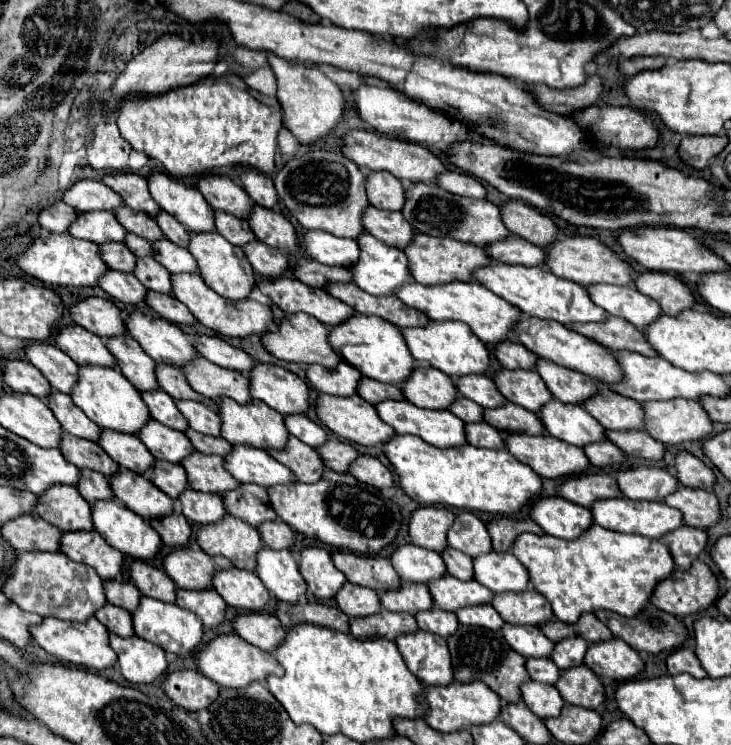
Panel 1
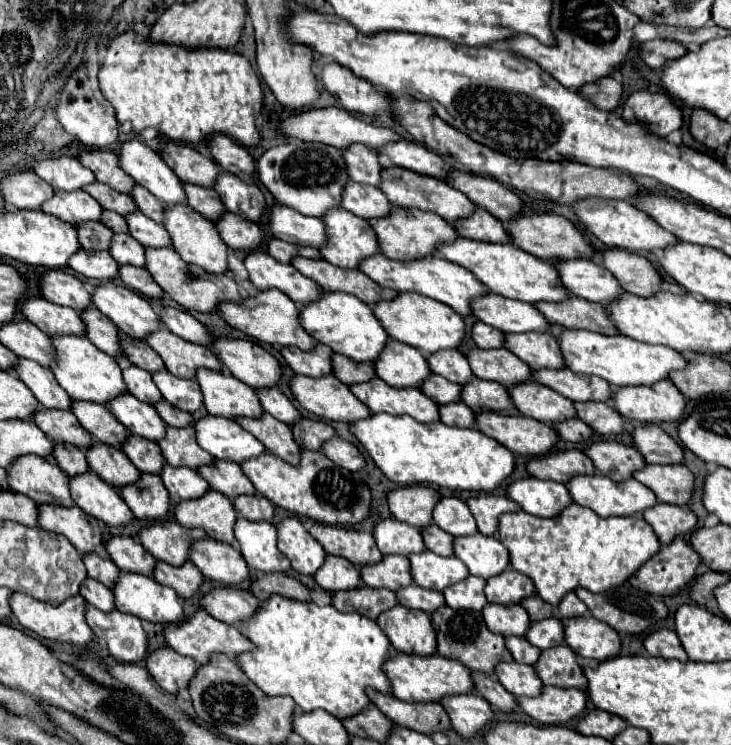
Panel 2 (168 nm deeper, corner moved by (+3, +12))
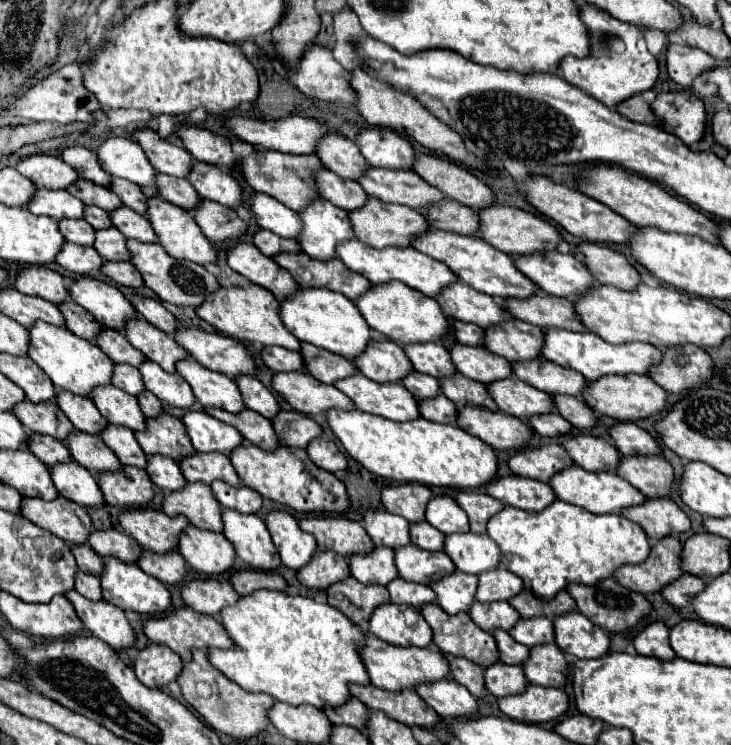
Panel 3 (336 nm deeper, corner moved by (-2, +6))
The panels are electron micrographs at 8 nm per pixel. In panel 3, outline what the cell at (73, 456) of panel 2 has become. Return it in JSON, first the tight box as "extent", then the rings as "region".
{"extent":[27,434,71,466],"region":[[[29,434],[27,446],[47,466],[53,466],[55,462],[71,460],[71,454],[69,454],[67,446],[63,442],[59,442],[59,440],[55,440],[55,438],[51,438],[51,436]]]}

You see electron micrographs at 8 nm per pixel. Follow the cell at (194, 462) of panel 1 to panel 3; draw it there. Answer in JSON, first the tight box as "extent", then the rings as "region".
{"extent":[135,412,195,460],"region":[[[161,412],[155,418],[145,418],[145,426],[147,428],[143,432],[135,432],[135,440],[145,454],[165,454],[173,460],[195,454],[187,434],[183,434],[183,424],[179,418]]]}

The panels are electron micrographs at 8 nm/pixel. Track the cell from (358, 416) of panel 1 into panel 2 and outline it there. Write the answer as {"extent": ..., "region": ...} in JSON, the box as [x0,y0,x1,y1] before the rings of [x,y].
{"extent":[290,376,372,424],"region":[[[294,376],[290,388],[302,408],[326,420],[350,424],[366,420],[372,414],[370,408],[352,394],[350,386],[342,384],[336,376]]]}

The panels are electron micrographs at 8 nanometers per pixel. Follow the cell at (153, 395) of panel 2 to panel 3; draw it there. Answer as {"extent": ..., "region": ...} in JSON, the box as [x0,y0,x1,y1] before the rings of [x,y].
{"extent":[111,364,143,394],"region":[[[115,364],[113,376],[111,376],[111,384],[125,390],[127,394],[139,394],[139,390],[143,390],[143,382],[139,378],[139,370],[129,366],[129,364]]]}

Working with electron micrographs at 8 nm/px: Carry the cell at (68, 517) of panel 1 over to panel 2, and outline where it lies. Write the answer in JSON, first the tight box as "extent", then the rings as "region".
{"extent":[10,456,74,506],"region":[[[22,456],[10,470],[10,488],[40,504],[74,506],[70,496],[70,478],[54,460]]]}

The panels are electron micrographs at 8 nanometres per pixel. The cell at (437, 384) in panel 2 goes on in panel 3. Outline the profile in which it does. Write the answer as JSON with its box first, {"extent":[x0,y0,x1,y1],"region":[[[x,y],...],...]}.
{"extent":[401,372,439,398],"region":[[[409,372],[401,384],[415,396],[415,398],[429,398],[439,394],[439,380],[427,374],[419,374],[419,372]]]}

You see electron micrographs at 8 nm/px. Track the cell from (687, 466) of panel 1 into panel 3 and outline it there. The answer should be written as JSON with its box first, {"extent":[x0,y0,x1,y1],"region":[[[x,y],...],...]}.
{"extent":[609,422,661,456],"region":[[[619,422],[609,428],[609,436],[613,446],[623,456],[637,456],[637,454],[661,454],[661,448],[655,438],[651,438],[645,430],[631,422]]]}

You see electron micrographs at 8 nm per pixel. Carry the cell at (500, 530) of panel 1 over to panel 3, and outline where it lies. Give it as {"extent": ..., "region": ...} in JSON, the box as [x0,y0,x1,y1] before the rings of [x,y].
{"extent":[455,492,503,534],"region":[[[457,492],[455,502],[467,512],[471,532],[475,534],[485,534],[487,520],[503,508],[503,502],[479,492]]]}

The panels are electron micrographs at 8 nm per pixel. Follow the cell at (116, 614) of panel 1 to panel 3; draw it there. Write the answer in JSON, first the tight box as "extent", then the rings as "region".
{"extent":[75,572,101,600],"region":[[[77,572],[75,574],[75,590],[79,594],[83,594],[85,598],[89,600],[101,600],[101,594],[99,594],[99,578],[93,576],[93,574],[87,574],[87,572]]]}

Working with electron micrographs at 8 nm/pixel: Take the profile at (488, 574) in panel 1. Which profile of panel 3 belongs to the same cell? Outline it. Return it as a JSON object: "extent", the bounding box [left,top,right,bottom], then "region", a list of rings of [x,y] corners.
{"extent":[443,534,499,574],"region":[[[447,534],[443,552],[453,560],[457,570],[467,574],[481,574],[499,566],[499,548],[487,534]]]}

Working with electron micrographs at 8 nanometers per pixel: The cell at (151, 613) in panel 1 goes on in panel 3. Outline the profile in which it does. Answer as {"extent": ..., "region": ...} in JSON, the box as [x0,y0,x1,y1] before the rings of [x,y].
{"extent":[99,558,171,616],"region":[[[103,558],[103,570],[99,578],[101,578],[103,600],[115,604],[121,610],[133,610],[143,616],[157,616],[171,606],[171,596],[165,584],[161,584],[157,578],[139,570],[137,564],[119,562],[117,558]]]}

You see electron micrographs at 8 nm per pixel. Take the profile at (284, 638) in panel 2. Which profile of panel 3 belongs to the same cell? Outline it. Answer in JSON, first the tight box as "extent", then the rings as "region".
{"extent":[207,590,369,708],"region":[[[255,590],[249,596],[241,596],[237,604],[223,608],[219,612],[219,622],[233,640],[233,648],[207,648],[207,656],[213,668],[245,690],[263,692],[293,706],[311,704],[315,708],[325,708],[343,704],[351,696],[347,688],[351,682],[369,684],[365,666],[357,654],[357,644],[363,640],[363,632],[329,604],[319,604],[311,598],[291,596],[277,590]]]}

